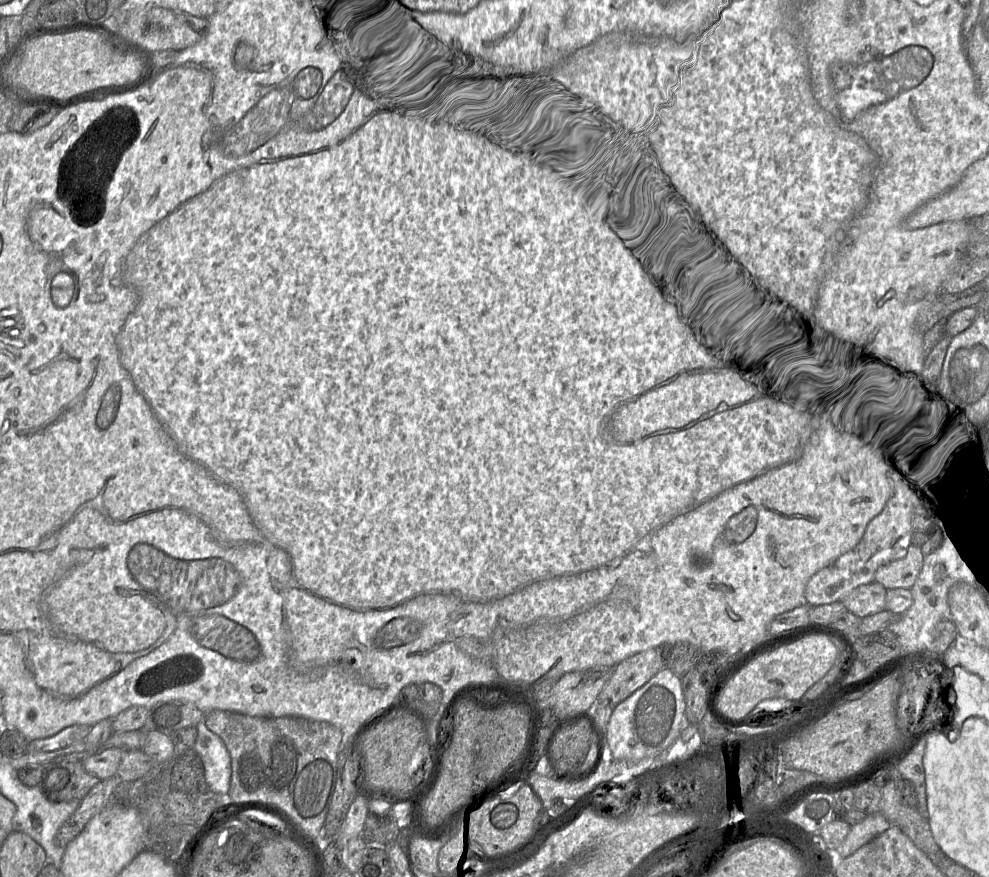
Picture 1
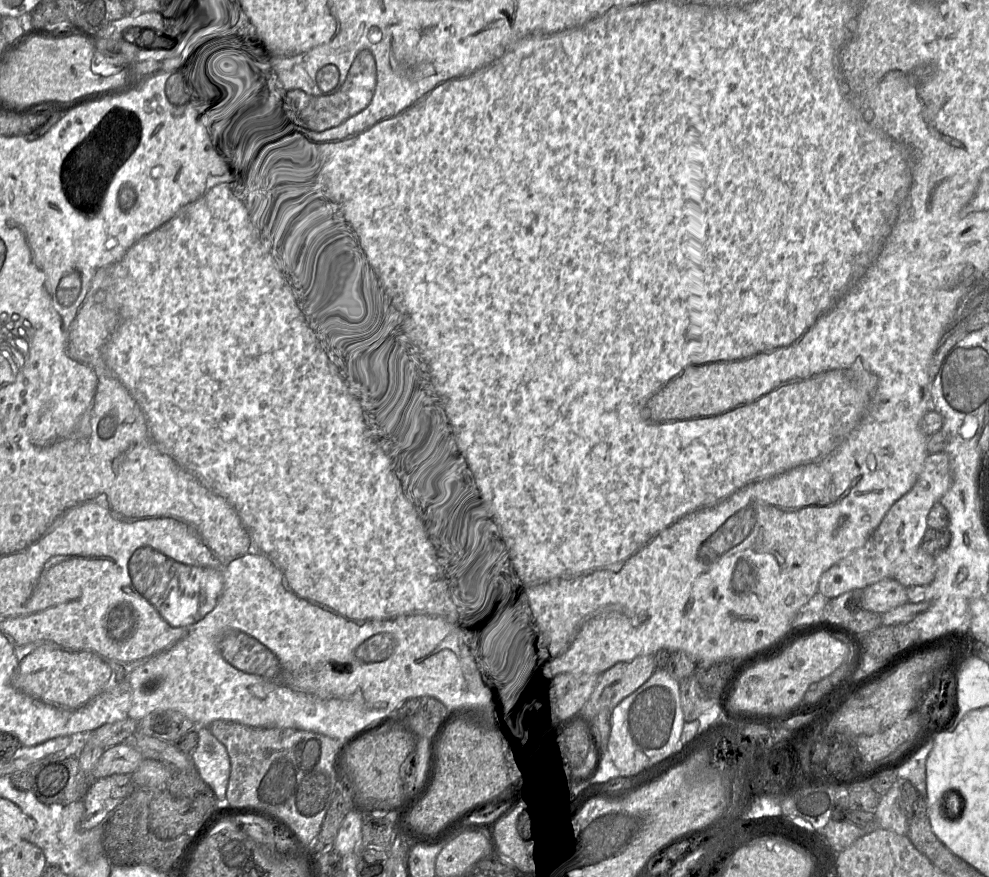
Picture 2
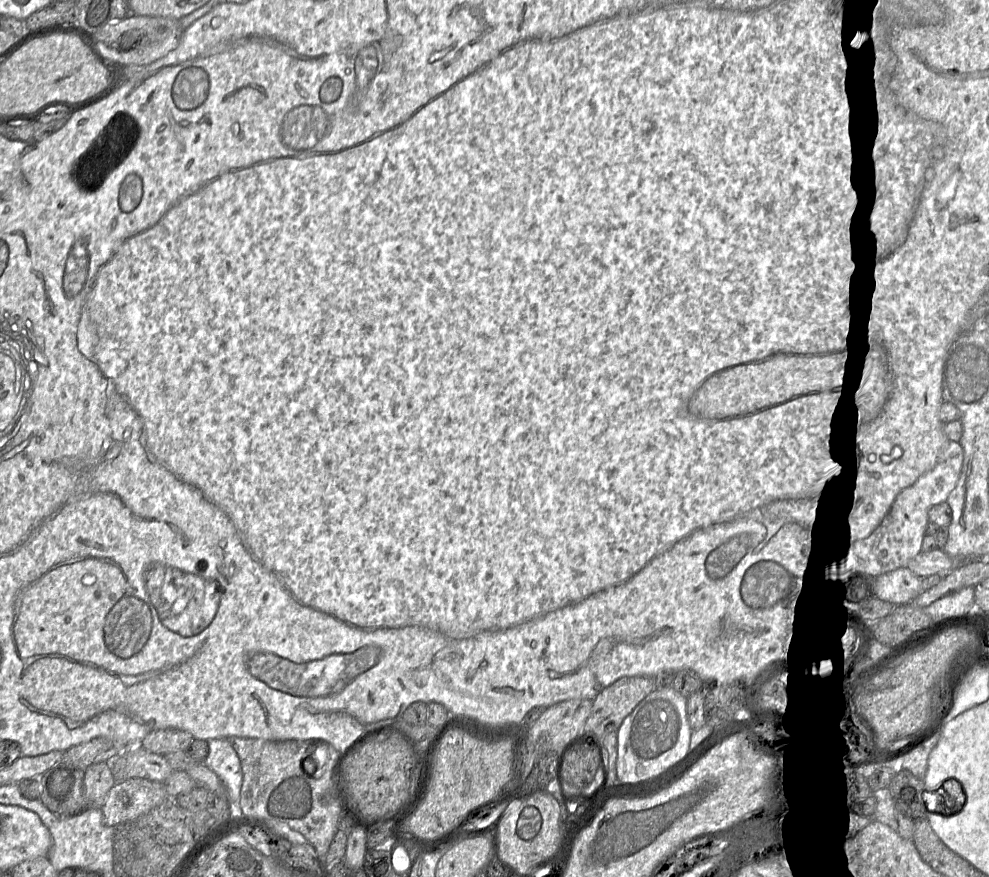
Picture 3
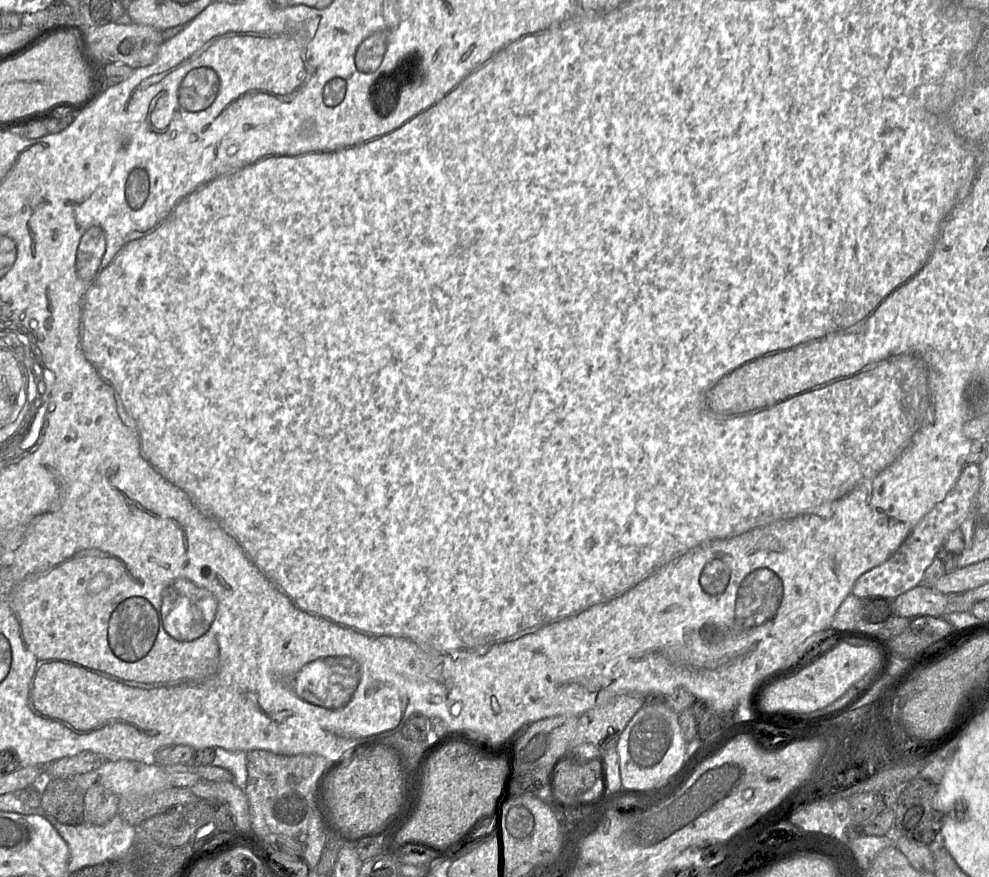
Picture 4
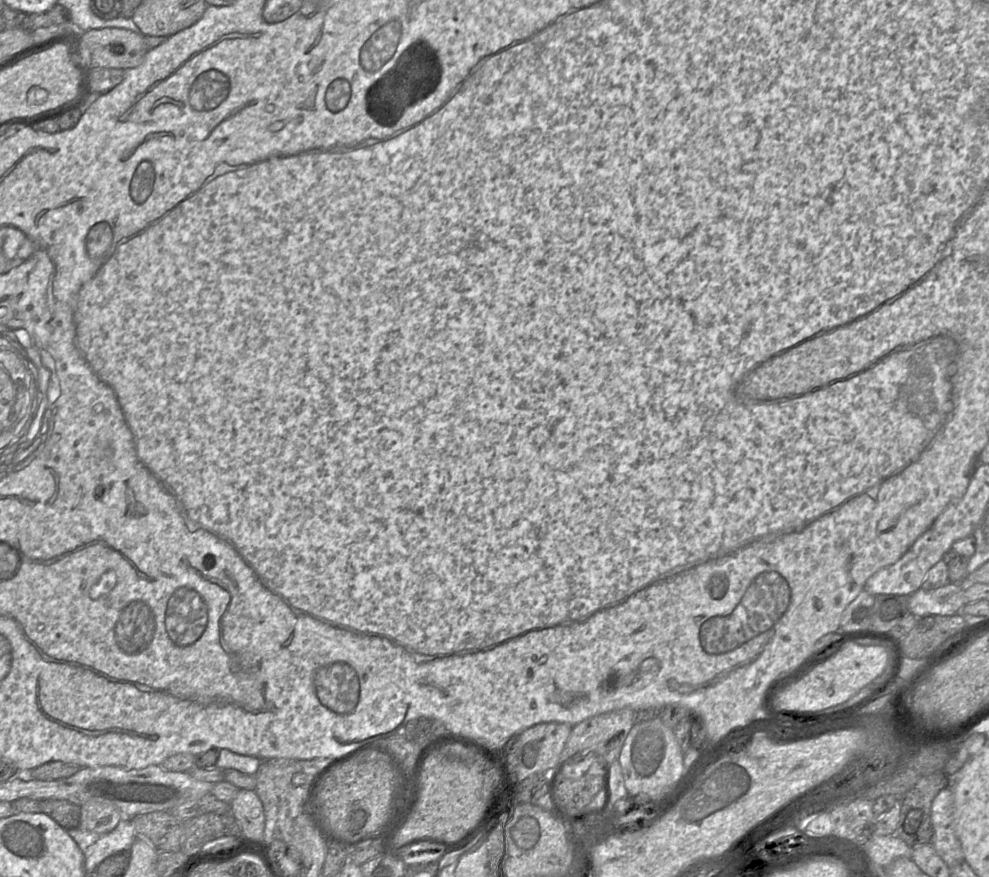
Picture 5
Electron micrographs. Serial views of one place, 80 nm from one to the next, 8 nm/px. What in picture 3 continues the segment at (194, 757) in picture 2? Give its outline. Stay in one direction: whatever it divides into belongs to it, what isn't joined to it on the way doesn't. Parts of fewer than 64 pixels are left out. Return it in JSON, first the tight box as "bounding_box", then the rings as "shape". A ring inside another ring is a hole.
{"bounding_box":[204,739,243,812],"shape":[[[210,739],[208,746],[209,753],[204,764],[220,778],[226,787],[231,812],[231,802],[238,806],[243,780],[240,759],[229,739]]]}

